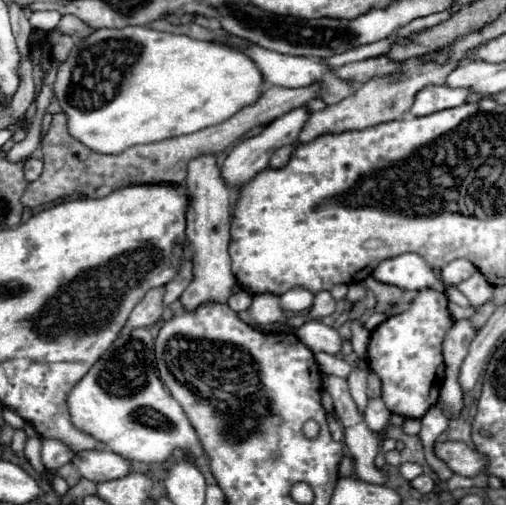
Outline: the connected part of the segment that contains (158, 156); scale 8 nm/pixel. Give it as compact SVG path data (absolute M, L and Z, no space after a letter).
M308 85L302 89L284 89L284 87L266 87L260 97L250 103L248 107L242 107L238 113L234 113L224 123L204 127L196 133L164 139L160 143L148 143L148 145L134 145L126 149L120 155L100 155L90 151L88 147L82 147L76 139L70 137L66 131L66 117L62 113L56 113L52 117L50 131L42 139L42 151L44 151L44 171L42 175L28 183L22 205L24 207L38 207L52 203L56 199L68 197L68 195L84 195L84 197L106 197L116 189L128 187L128 185L156 185L156 183L176 183L176 187L184 185L186 181L186 169L188 163L200 155L216 155L224 151L228 145L232 145L238 137L248 133L254 125L264 125L272 119L282 117L284 113L302 107L306 101L314 99L320 85Z

